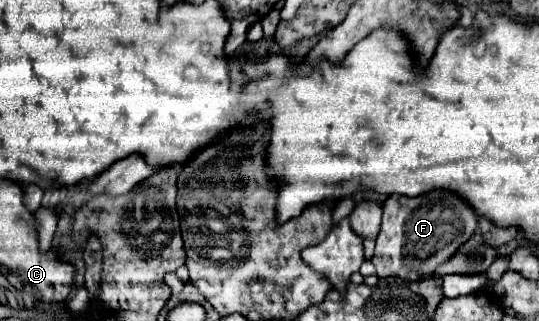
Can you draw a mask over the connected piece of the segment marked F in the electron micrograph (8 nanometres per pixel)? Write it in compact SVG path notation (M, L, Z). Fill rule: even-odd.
M432 189L418 197L390 195L384 205L382 227L376 237L376 251L370 259L378 277L398 275L408 281L430 277L438 263L444 263L454 251L466 243L478 227L476 211L456 193Z

